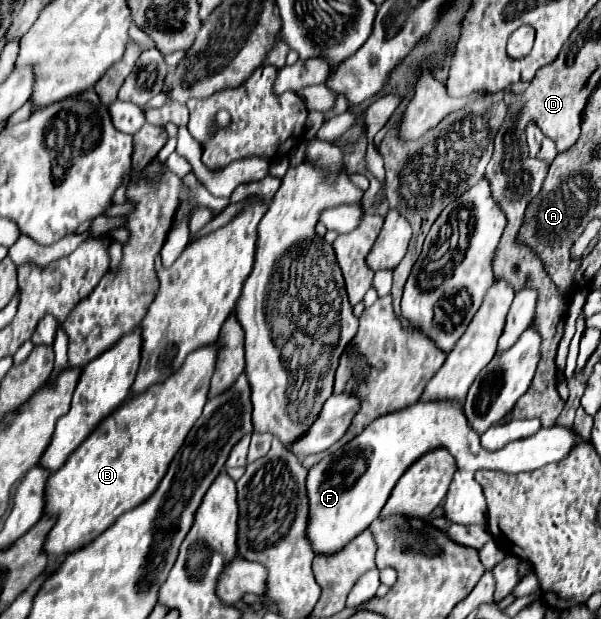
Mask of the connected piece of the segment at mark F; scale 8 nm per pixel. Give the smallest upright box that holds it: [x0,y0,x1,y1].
[307,400,577,554]

